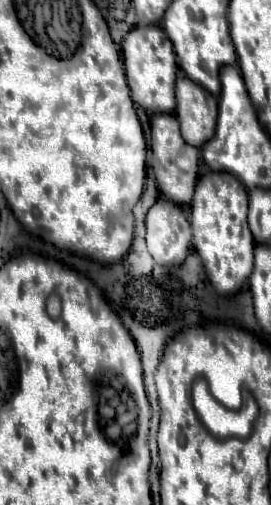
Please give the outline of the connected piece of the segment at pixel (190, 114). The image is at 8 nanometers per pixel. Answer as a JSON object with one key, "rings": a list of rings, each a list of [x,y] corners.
{"rings":[[[188,76],[176,78],[176,118],[180,122],[182,136],[194,146],[202,146],[210,134],[214,134],[214,122],[218,116],[216,96],[192,82]]]}

